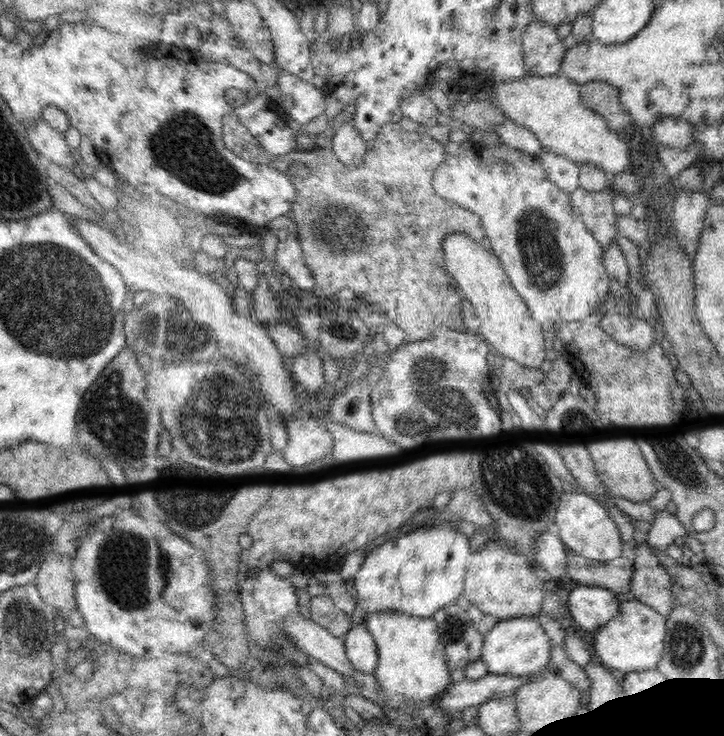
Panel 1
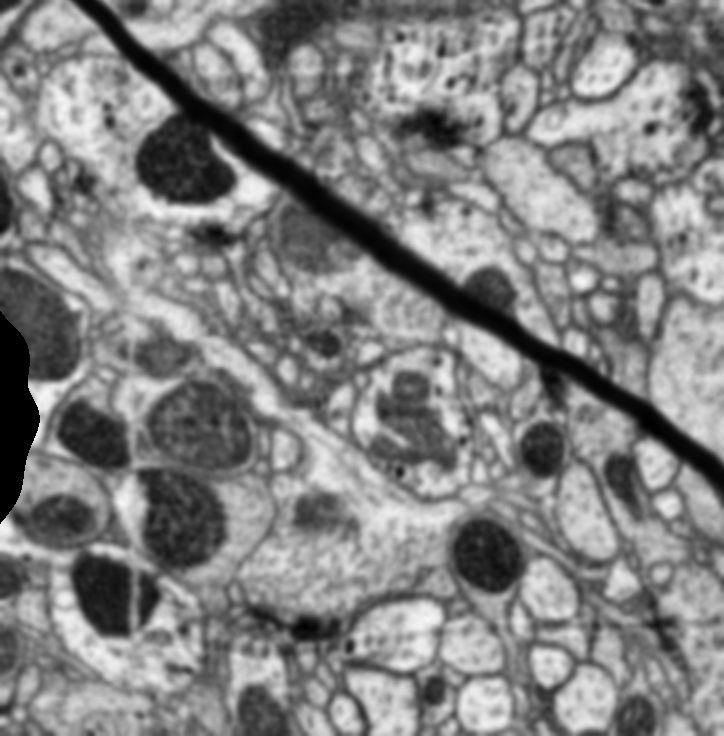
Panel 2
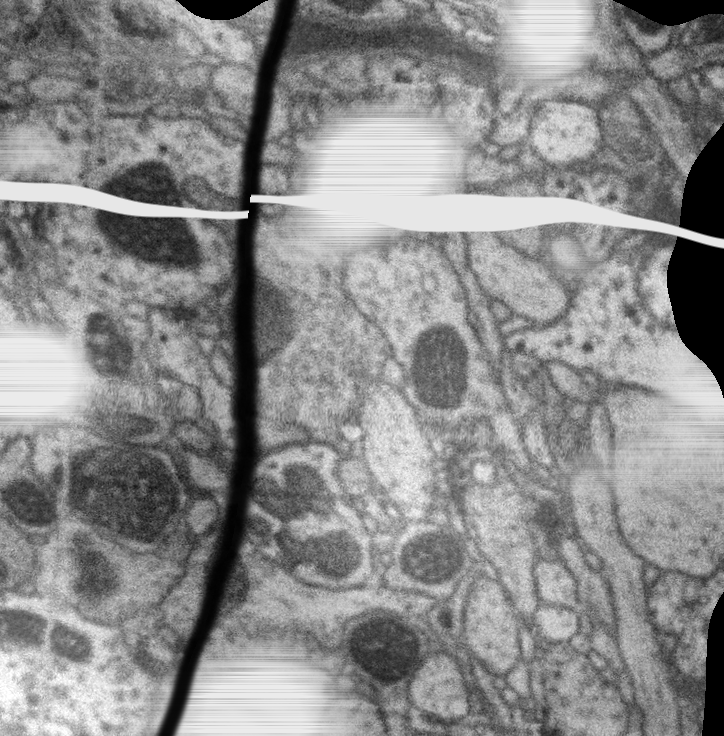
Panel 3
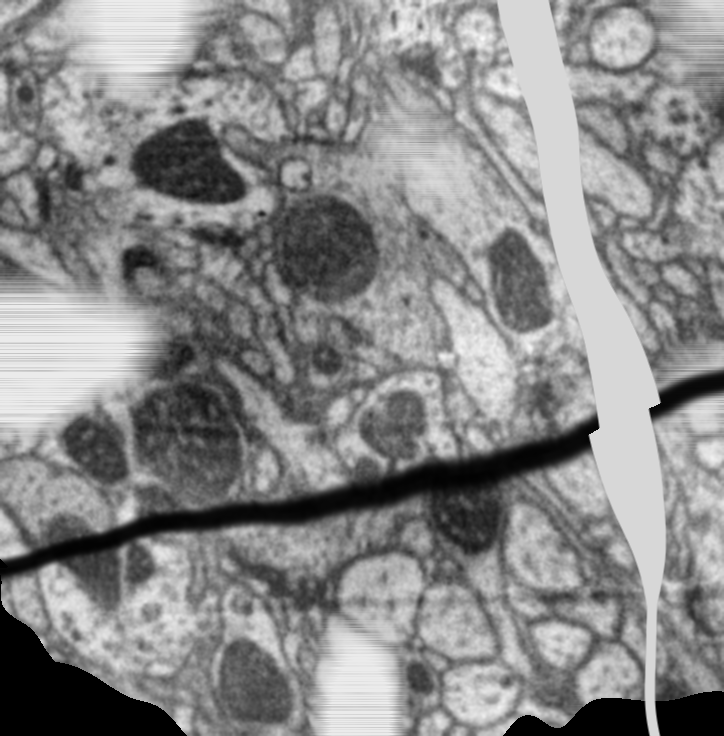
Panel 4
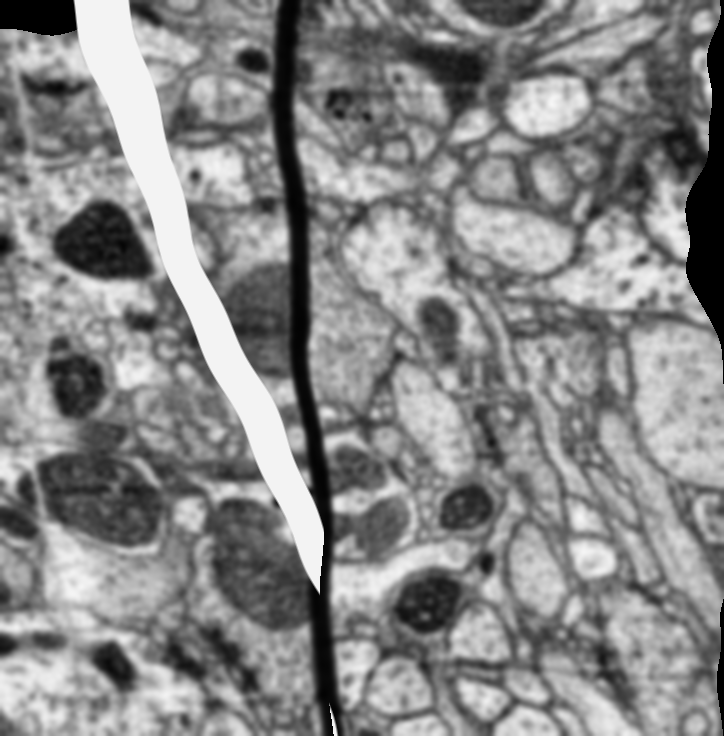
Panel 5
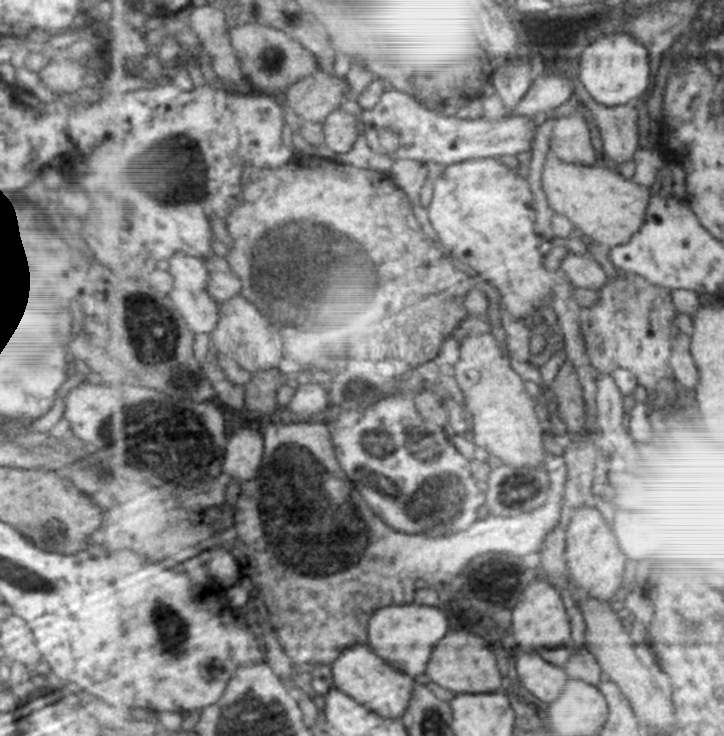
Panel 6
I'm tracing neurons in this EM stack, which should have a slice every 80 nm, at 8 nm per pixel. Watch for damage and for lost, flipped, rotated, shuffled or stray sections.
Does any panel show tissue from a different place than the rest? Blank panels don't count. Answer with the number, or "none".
none

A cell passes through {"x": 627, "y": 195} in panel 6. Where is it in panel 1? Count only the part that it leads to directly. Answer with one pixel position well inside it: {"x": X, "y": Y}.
{"x": 553, "y": 107}

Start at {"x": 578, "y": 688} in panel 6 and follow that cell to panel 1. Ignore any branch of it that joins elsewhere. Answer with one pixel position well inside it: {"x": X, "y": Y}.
{"x": 632, "y": 643}

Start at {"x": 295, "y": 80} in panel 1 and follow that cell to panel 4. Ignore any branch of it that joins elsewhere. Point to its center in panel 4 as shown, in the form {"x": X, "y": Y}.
{"x": 309, "y": 97}

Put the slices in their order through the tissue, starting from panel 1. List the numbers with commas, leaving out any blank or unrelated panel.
1, 2, 4, 3, 5, 6

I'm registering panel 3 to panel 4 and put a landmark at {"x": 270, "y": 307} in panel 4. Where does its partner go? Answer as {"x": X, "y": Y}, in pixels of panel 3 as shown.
{"x": 218, "y": 389}

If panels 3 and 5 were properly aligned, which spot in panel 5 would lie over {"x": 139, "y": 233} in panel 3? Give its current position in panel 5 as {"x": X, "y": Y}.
{"x": 96, "y": 259}

